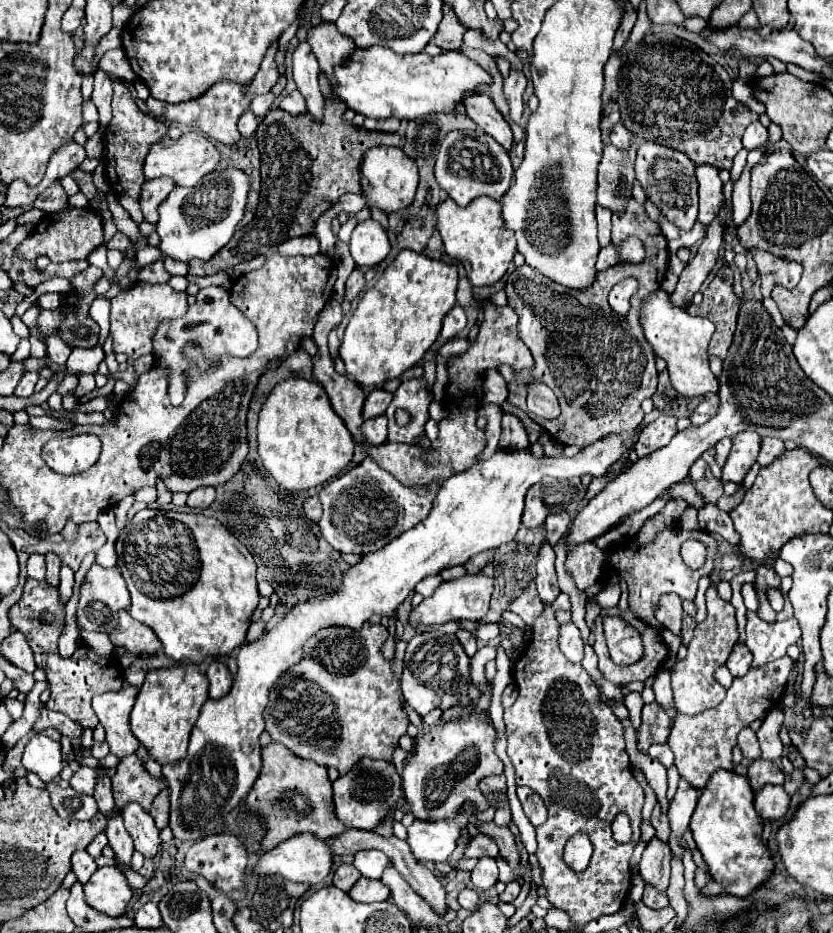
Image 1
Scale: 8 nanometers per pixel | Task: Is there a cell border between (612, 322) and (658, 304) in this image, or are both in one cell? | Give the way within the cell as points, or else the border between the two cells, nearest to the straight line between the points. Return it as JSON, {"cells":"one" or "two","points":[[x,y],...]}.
{"cells":"two","points":[[656,358],[651,344],[645,339],[644,331],[640,324],[640,308],[645,297],[652,295],[657,289],[661,288]]}

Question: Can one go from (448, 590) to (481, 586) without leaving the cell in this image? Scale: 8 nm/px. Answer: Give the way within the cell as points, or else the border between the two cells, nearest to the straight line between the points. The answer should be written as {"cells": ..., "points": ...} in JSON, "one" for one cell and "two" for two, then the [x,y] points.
{"cells":"one","points":[[465,586]]}

